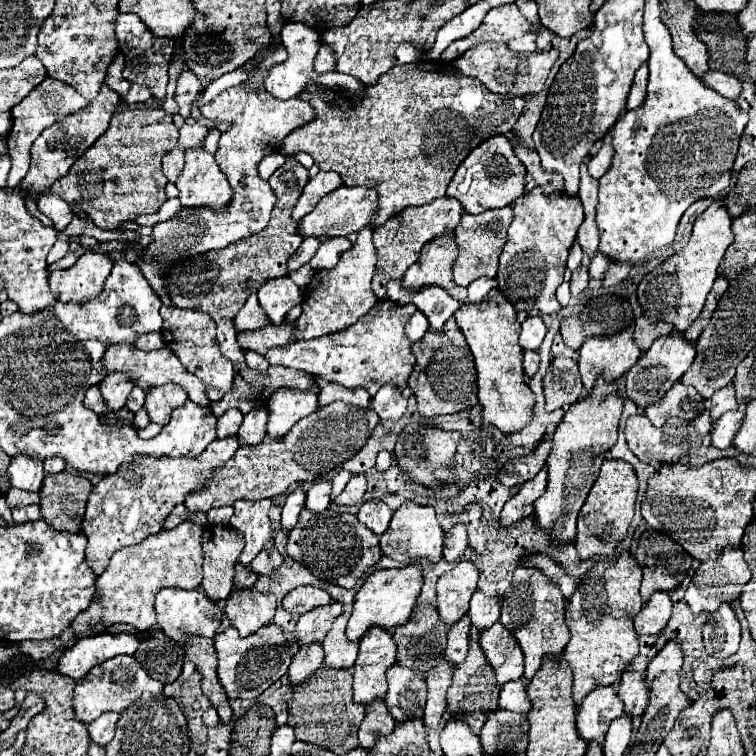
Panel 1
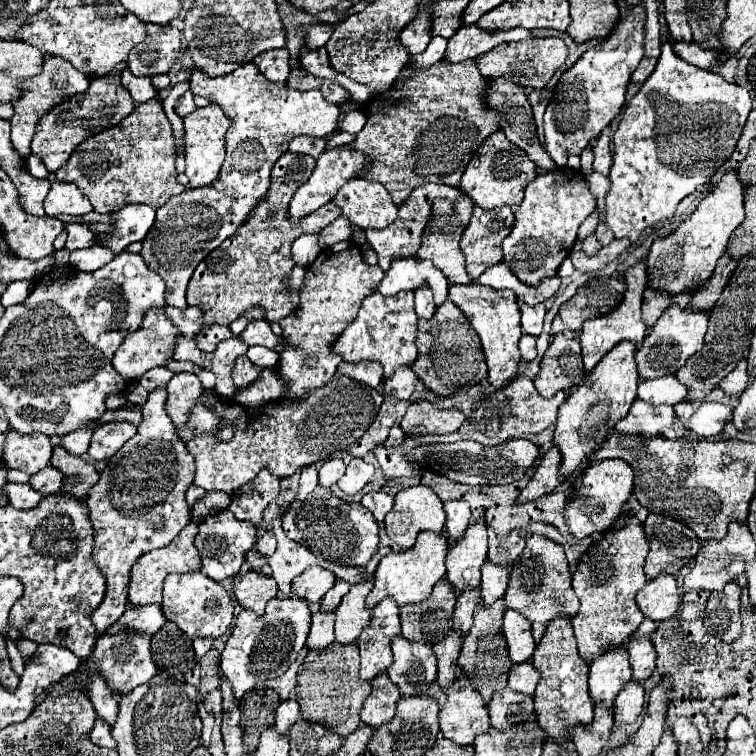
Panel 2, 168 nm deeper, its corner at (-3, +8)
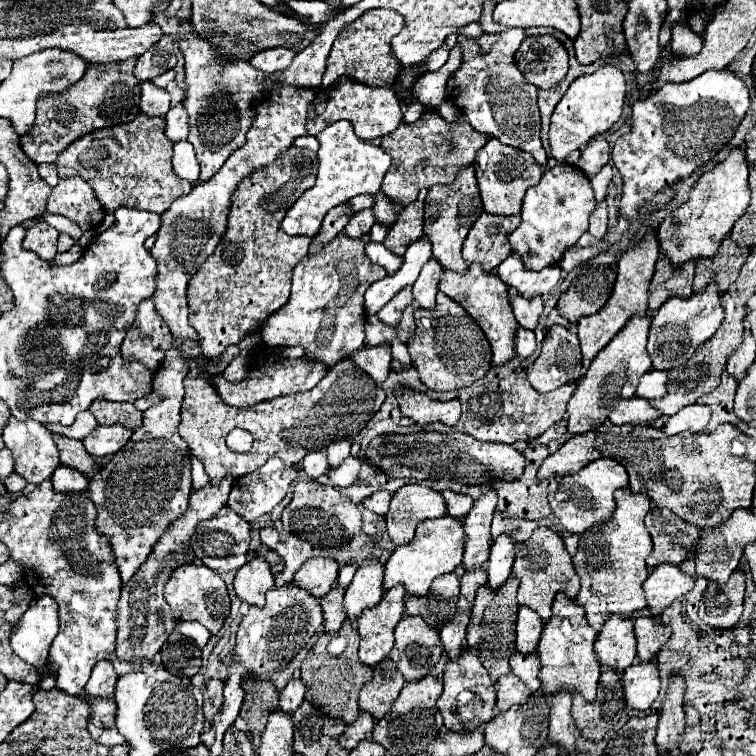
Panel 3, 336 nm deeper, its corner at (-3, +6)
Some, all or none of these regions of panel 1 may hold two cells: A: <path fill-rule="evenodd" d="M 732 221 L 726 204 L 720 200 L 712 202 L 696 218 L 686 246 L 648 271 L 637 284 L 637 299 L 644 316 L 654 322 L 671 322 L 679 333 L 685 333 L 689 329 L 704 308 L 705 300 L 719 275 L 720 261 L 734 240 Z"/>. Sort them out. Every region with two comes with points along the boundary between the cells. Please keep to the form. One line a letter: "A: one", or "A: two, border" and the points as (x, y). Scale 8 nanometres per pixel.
A: one

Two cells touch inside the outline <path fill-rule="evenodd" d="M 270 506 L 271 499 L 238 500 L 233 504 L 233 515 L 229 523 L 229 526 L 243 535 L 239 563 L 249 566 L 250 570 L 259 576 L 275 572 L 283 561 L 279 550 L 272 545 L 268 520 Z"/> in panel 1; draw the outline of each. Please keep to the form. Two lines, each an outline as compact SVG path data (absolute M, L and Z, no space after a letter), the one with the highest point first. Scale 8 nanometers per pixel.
M271 499L257 501L238 500L233 504L233 515L229 526L243 535L243 549L239 554L239 563L249 566L266 545L272 545L272 532L268 510Z
M266 545L257 558L250 562L249 568L259 576L269 575L277 570L282 561L282 555L279 554L279 550L276 549L275 545Z

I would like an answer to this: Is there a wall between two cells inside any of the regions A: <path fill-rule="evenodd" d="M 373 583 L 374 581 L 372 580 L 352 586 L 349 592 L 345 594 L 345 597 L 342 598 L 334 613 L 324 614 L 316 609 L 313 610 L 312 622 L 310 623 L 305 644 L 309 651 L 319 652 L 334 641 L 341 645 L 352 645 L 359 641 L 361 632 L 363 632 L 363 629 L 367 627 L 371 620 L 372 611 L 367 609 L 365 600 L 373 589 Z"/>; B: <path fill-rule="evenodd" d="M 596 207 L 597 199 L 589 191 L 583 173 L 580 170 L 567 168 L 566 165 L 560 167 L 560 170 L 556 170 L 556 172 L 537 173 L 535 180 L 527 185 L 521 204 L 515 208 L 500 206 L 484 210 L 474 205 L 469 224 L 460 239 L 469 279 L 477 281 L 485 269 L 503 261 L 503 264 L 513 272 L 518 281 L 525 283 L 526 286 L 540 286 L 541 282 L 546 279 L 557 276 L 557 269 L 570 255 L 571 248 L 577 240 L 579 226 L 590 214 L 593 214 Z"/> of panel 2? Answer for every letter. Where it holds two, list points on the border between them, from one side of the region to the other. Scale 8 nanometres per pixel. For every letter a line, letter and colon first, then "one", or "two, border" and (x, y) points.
A: two, border (334, 612), (333, 626), (334, 640)
B: two, border (514, 208), (512, 227), (501, 242), (502, 260)

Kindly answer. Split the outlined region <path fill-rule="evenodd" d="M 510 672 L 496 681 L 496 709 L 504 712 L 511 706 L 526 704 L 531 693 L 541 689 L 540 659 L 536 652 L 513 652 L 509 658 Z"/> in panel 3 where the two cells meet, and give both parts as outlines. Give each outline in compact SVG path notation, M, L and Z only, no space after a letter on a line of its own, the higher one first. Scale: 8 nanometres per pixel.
M513 652L509 658L510 672L518 676L523 683L529 687L531 693L541 689L540 659L536 652L522 654Z
M509 672L496 681L496 709L504 712L511 706L526 704L531 696L531 690L518 676Z

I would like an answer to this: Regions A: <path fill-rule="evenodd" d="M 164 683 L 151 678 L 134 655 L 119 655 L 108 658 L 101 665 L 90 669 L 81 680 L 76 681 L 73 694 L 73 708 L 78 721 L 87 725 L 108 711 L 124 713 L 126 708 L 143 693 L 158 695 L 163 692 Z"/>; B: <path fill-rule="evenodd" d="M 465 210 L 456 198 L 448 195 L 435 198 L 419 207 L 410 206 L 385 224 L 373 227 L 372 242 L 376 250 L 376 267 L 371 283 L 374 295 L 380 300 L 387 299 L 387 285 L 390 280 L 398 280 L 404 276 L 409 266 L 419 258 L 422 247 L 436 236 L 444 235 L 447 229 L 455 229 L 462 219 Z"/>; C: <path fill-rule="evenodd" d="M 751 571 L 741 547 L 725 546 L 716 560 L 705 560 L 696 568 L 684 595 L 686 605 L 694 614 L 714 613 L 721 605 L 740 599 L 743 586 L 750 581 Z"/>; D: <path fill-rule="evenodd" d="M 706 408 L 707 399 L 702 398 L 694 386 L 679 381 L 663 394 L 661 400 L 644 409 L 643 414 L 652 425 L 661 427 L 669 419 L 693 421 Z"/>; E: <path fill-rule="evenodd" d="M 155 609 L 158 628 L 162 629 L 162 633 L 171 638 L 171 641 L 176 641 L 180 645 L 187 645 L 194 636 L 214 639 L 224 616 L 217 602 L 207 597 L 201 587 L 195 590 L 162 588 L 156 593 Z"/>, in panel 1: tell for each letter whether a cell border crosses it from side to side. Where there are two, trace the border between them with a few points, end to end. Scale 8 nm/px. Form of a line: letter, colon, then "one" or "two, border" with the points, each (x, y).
A: one
B: one
C: one
D: one
E: one

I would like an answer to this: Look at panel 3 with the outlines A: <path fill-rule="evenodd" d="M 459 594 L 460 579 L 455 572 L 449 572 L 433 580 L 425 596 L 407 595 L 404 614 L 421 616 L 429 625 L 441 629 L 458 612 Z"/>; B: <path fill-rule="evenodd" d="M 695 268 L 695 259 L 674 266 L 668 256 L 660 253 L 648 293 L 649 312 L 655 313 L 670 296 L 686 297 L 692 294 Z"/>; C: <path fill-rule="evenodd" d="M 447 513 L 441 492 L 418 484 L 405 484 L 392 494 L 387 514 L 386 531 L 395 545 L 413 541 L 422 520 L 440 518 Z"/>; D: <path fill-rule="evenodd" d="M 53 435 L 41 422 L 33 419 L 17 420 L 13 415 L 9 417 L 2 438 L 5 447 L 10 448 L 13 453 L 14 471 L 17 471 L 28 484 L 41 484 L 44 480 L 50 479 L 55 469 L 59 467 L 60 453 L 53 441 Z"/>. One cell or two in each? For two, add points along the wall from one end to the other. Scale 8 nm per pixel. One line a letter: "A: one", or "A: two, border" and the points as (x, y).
A: one
B: one
C: one
D: one

